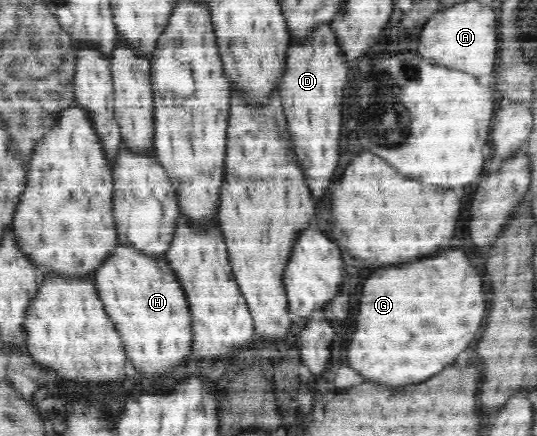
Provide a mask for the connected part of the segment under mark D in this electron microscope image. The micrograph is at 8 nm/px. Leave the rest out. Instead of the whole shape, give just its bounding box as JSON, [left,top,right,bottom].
[278,28,349,198]

